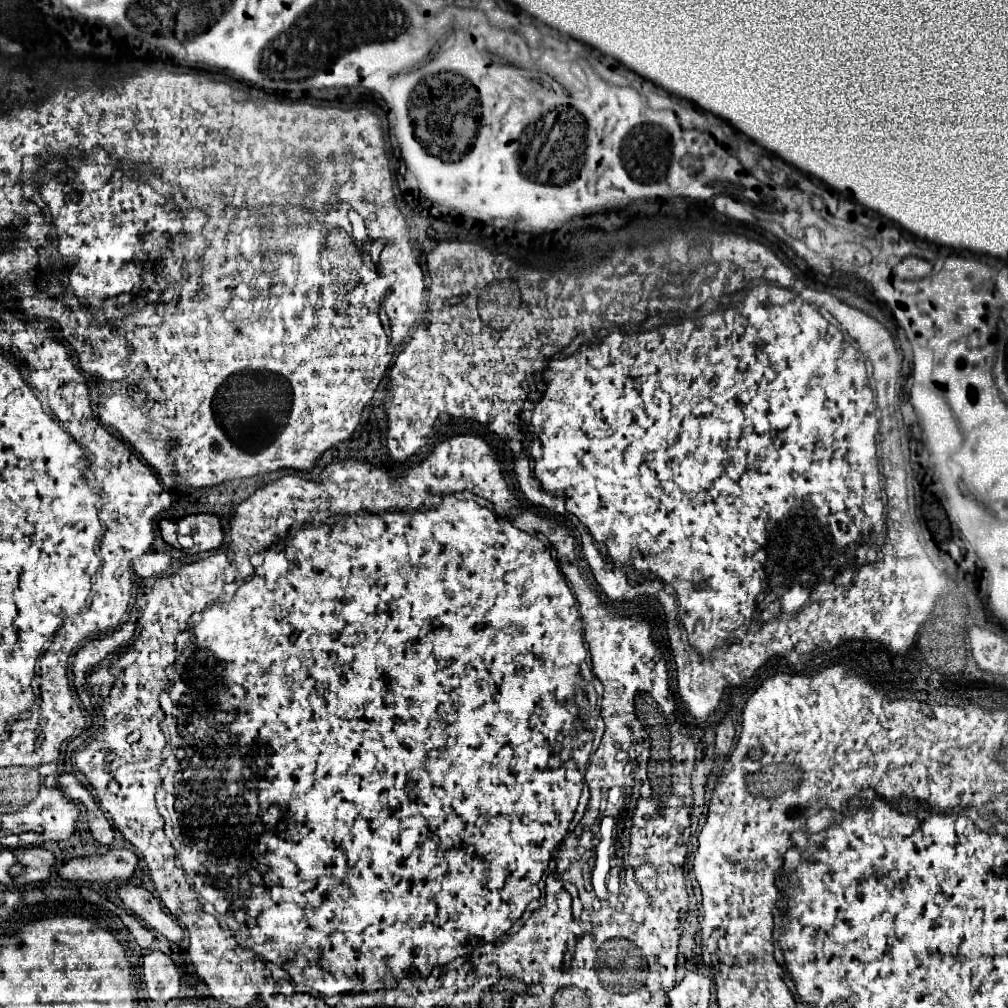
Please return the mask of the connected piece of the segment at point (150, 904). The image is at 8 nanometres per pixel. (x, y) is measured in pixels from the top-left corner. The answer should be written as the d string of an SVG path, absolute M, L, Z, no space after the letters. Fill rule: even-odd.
M127 882L117 888L117 894L123 900L125 908L131 910L135 916L139 916L149 928L167 936L171 942L181 942L183 938L181 926L173 916L169 916L163 910L161 902L147 888L143 888L141 884Z

